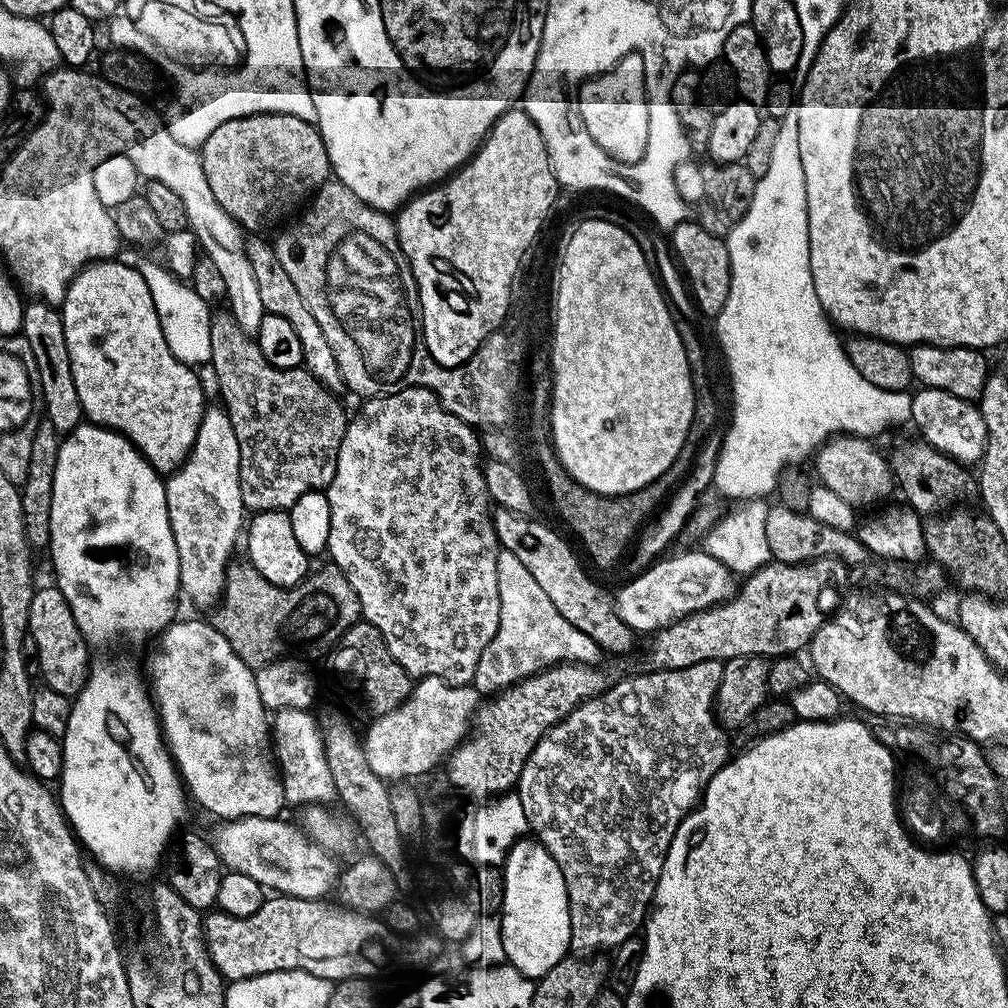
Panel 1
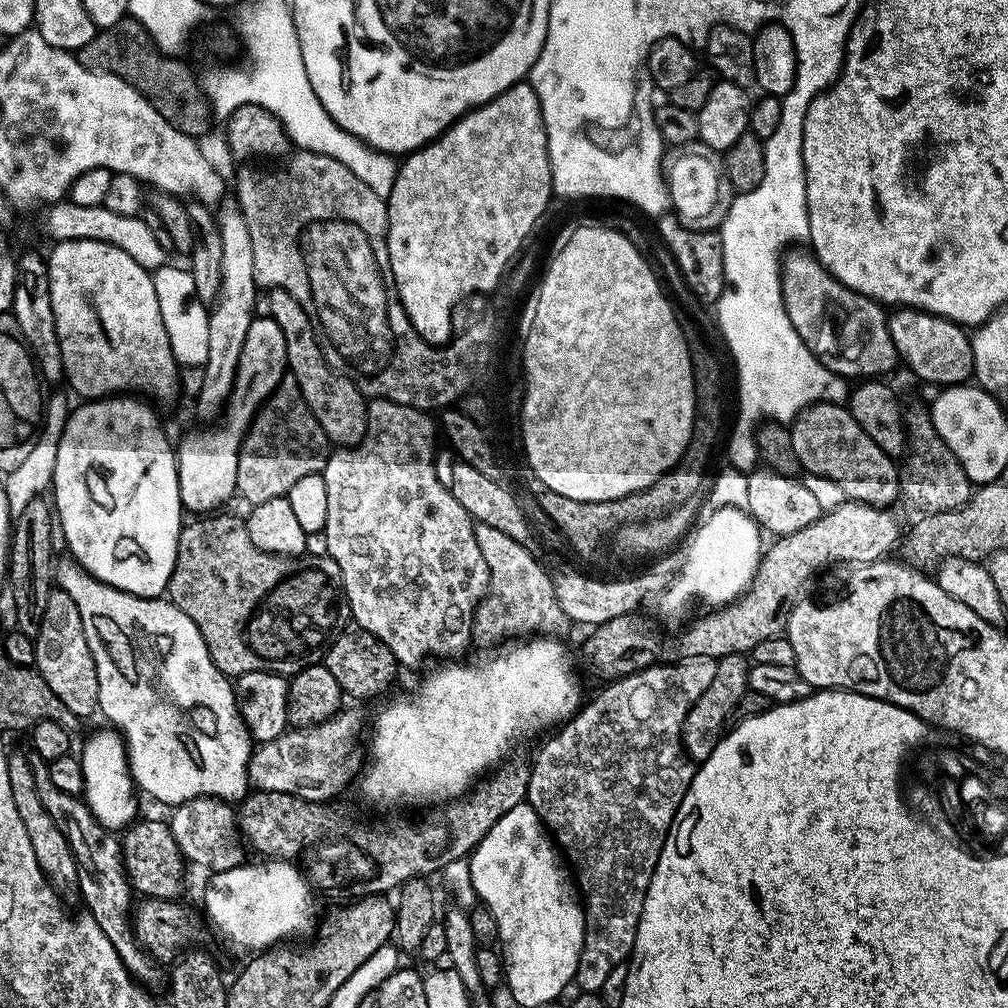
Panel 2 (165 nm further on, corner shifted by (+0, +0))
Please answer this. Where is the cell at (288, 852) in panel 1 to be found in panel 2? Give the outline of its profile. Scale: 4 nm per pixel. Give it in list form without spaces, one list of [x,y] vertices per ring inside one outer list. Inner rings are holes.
[[[199,796],[175,805],[171,812],[168,825],[174,834],[174,842],[178,842],[178,850],[182,850],[189,865],[201,864],[204,868],[212,868],[213,873],[218,873],[239,868],[245,863],[245,849],[238,843],[238,836],[234,831],[238,816],[229,801],[217,800],[214,796]]]

